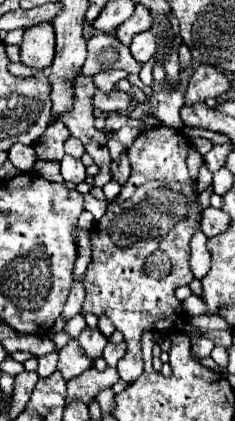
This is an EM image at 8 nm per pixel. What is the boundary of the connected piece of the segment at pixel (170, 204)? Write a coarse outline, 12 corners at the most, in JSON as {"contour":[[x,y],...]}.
{"contour":[[142,130],[92,226],[82,312],[128,344],[182,316],[202,208],[186,138]]}

